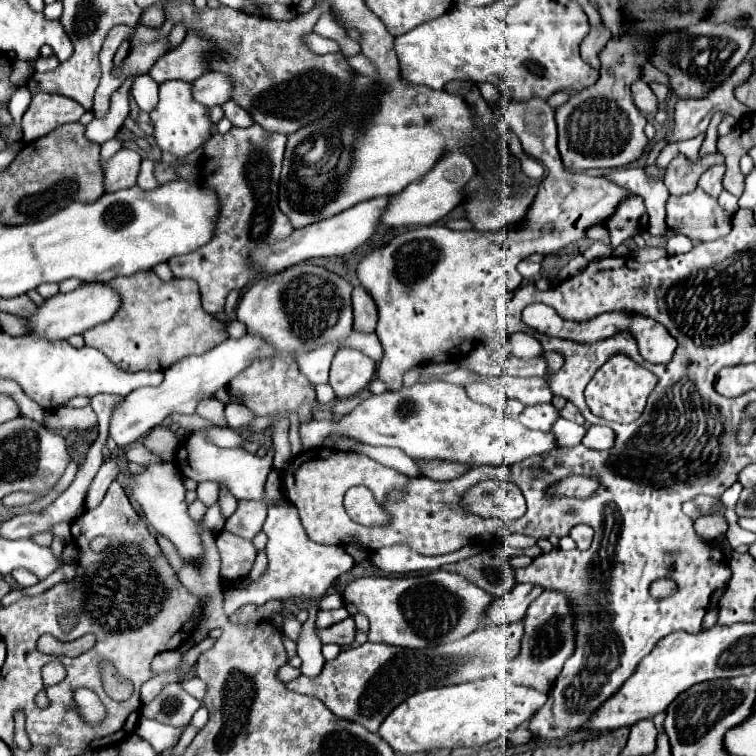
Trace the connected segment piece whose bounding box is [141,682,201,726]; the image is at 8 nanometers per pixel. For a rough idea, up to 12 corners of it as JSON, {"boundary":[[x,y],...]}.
{"boundary":[[181,682],[141,714],[169,726],[187,726],[201,702]]}

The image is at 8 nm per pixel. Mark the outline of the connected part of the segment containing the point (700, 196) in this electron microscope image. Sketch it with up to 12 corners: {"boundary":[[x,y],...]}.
{"boundary":[[701,188],[669,196],[669,230],[707,242],[731,216]]}

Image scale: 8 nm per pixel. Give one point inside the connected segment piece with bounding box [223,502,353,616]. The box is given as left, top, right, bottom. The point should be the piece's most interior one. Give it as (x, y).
(298, 567)

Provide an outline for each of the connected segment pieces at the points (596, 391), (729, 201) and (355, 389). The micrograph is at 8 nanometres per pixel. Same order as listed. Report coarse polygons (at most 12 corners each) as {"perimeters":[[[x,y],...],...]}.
{"perimeters":[[[617,354],[587,384],[595,416],[631,424],[657,378]],[[721,192],[719,204],[735,214],[739,210],[737,198],[729,192]],[[339,348],[329,386],[337,398],[369,386],[377,364],[357,348]]]}

